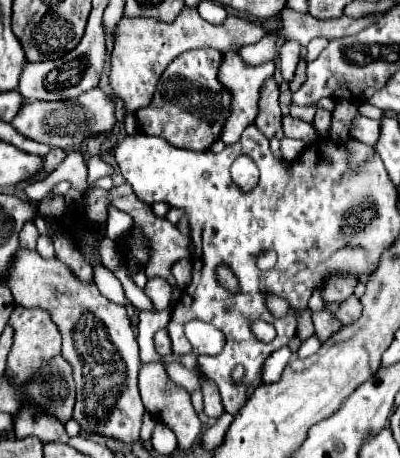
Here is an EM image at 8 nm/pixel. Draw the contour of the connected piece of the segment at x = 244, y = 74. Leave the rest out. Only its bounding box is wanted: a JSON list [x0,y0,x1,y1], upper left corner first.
[220,53,274,145]

